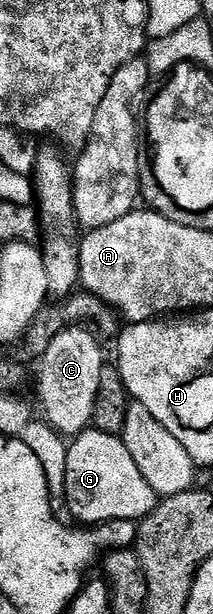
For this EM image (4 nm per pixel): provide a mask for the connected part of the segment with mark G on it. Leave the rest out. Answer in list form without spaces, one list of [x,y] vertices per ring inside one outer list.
[[[93,427],[80,432],[69,444],[66,461],[64,501],[75,522],[83,526],[100,526],[110,520],[139,522],[159,503],[160,496],[142,476],[134,457],[121,436],[102,433]]]

